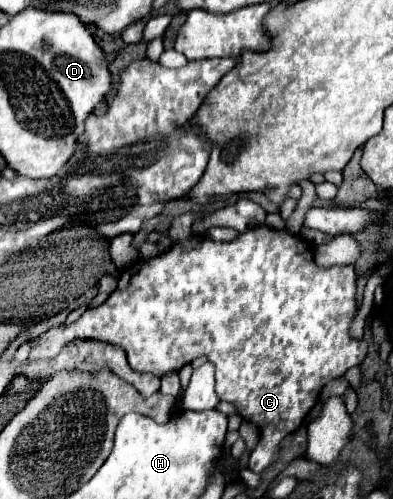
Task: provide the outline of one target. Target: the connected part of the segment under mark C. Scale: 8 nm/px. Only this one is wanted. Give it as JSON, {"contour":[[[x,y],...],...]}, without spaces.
{"contour":[[[256,226],[250,228],[246,232],[242,232],[236,240],[232,242],[216,242],[212,238],[206,236],[190,236],[182,242],[172,244],[170,250],[144,260],[144,262],[136,262],[134,266],[130,266],[120,278],[118,278],[118,288],[108,296],[108,300],[104,304],[100,304],[98,308],[88,308],[74,324],[62,328],[50,328],[48,332],[44,332],[40,336],[40,342],[32,348],[30,358],[52,358],[56,356],[68,342],[76,340],[76,338],[90,338],[90,340],[100,340],[100,342],[110,342],[110,344],[118,344],[126,354],[128,354],[128,364],[132,370],[136,372],[146,372],[146,374],[154,374],[154,376],[164,376],[168,372],[176,372],[182,366],[190,364],[194,358],[198,356],[208,356],[210,362],[214,362],[216,366],[216,392],[220,396],[220,400],[228,400],[236,406],[238,414],[248,420],[254,422],[260,428],[260,442],[254,448],[254,452],[250,454],[250,464],[248,468],[254,472],[262,472],[264,468],[268,468],[274,460],[276,460],[276,450],[278,444],[282,442],[284,436],[288,436],[290,432],[294,432],[306,418],[306,414],[316,406],[318,402],[318,394],[322,390],[322,386],[326,386],[330,380],[340,378],[346,374],[346,370],[350,370],[352,366],[358,366],[368,350],[368,344],[364,340],[352,340],[348,336],[348,328],[350,322],[356,314],[356,272],[354,266],[330,266],[330,268],[322,268],[314,262],[314,246],[306,244],[304,238],[300,236],[292,236],[286,230],[274,230],[270,226]]]}

